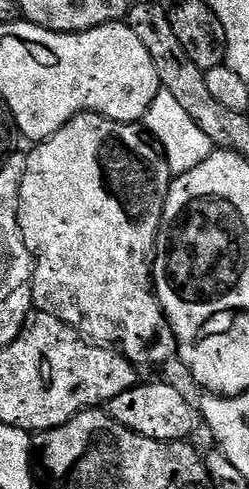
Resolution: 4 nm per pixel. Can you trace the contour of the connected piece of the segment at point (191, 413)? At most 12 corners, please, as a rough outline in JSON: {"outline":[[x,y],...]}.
{"outline":[[168,383],[111,399],[108,416],[159,443],[195,433],[194,403]]}

